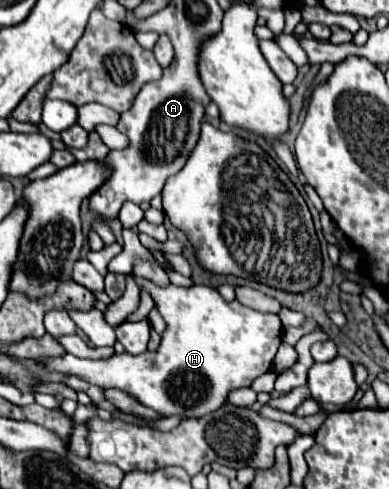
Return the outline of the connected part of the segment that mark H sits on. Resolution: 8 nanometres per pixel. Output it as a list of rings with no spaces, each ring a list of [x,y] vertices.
[[[134,276],[134,280],[150,290],[166,322],[156,352],[138,356],[122,352],[106,360],[86,360],[64,354],[58,358],[38,358],[38,362],[44,364],[48,372],[78,376],[100,388],[118,388],[162,418],[182,416],[184,420],[212,414],[228,402],[228,392],[248,388],[258,376],[270,372],[282,342],[282,322],[276,314],[262,314],[238,300],[226,302],[220,292],[210,286],[178,288],[170,284],[160,288],[146,278]]]

